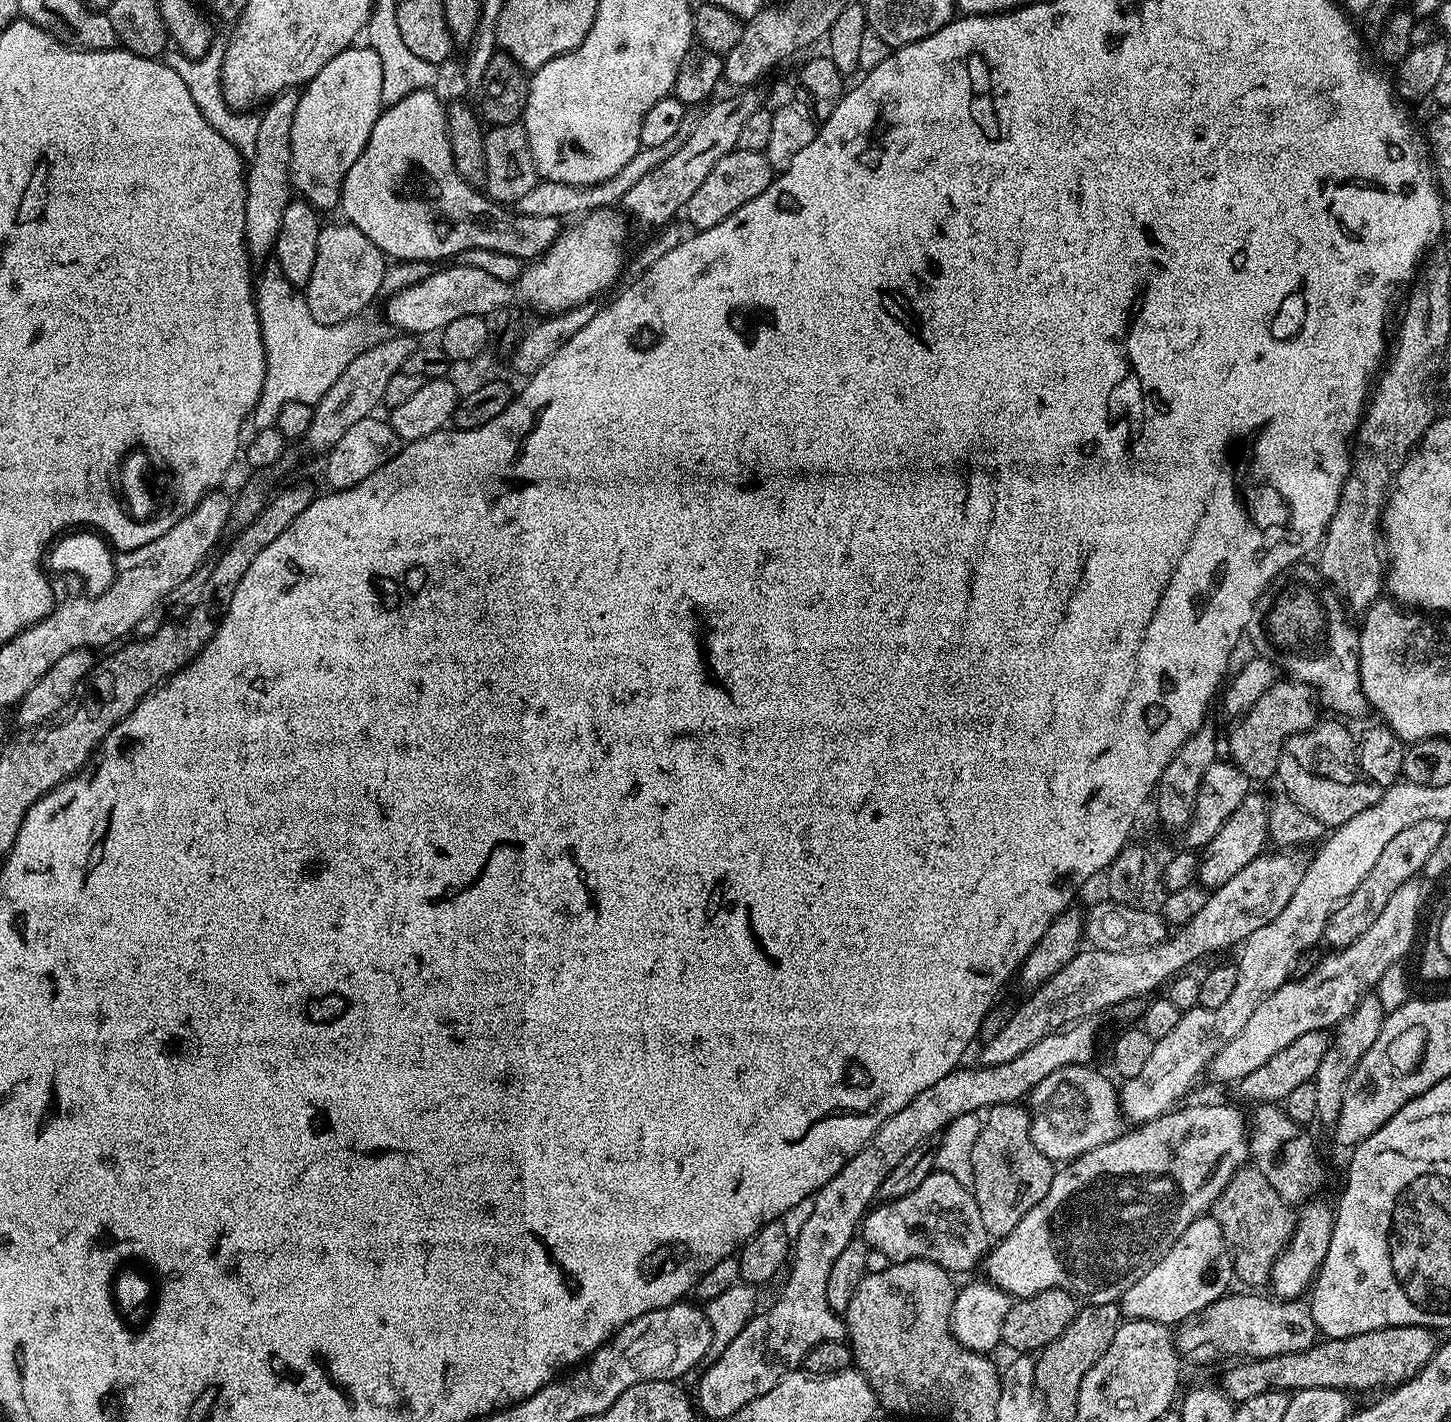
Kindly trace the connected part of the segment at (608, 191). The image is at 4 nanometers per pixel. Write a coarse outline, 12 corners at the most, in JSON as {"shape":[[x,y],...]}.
{"shape":[[691,115],[662,146],[640,148],[601,184],[537,179],[515,215],[544,222],[619,205],[690,138]]}

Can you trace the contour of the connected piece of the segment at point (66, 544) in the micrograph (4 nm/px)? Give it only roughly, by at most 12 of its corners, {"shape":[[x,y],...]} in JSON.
{"shape":[[93,520],[36,547],[55,603],[115,587],[123,553]]}

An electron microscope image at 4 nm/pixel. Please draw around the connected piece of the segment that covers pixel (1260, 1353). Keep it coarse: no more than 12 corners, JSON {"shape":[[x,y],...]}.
{"shape":[[1224,1295],[1179,1325],[1185,1361],[1265,1360],[1317,1343],[1301,1299]]}

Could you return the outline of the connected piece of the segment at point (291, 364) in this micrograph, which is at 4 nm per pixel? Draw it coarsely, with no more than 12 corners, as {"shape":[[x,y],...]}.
{"shape":[[275,262],[254,299],[266,362],[251,427],[315,406],[367,326],[315,323]]}

